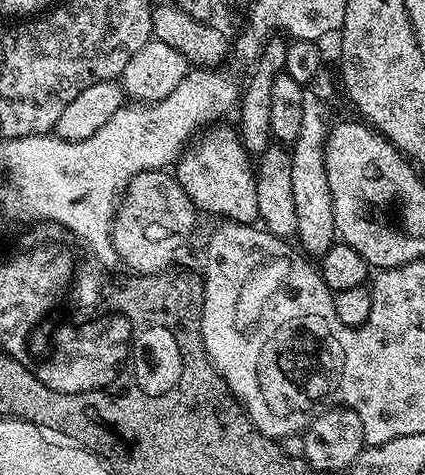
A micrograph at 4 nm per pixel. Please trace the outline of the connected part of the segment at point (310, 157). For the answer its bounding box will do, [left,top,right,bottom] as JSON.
[289,74,338,258]

